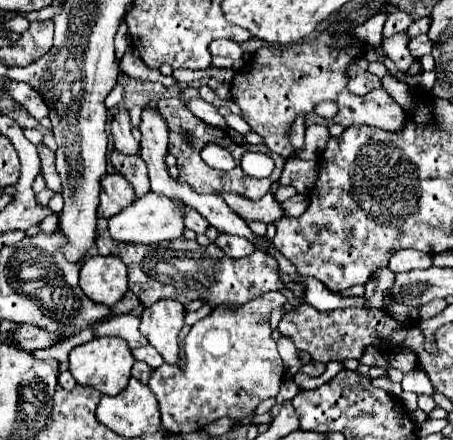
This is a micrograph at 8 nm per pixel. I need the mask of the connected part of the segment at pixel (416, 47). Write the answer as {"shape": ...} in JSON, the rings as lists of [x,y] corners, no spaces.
{"shape":[[[420,34],[420,36],[416,36],[416,38],[410,40],[408,48],[410,48],[410,54],[412,54],[414,58],[422,58],[424,54],[430,54],[432,42],[430,42],[428,34]]]}

